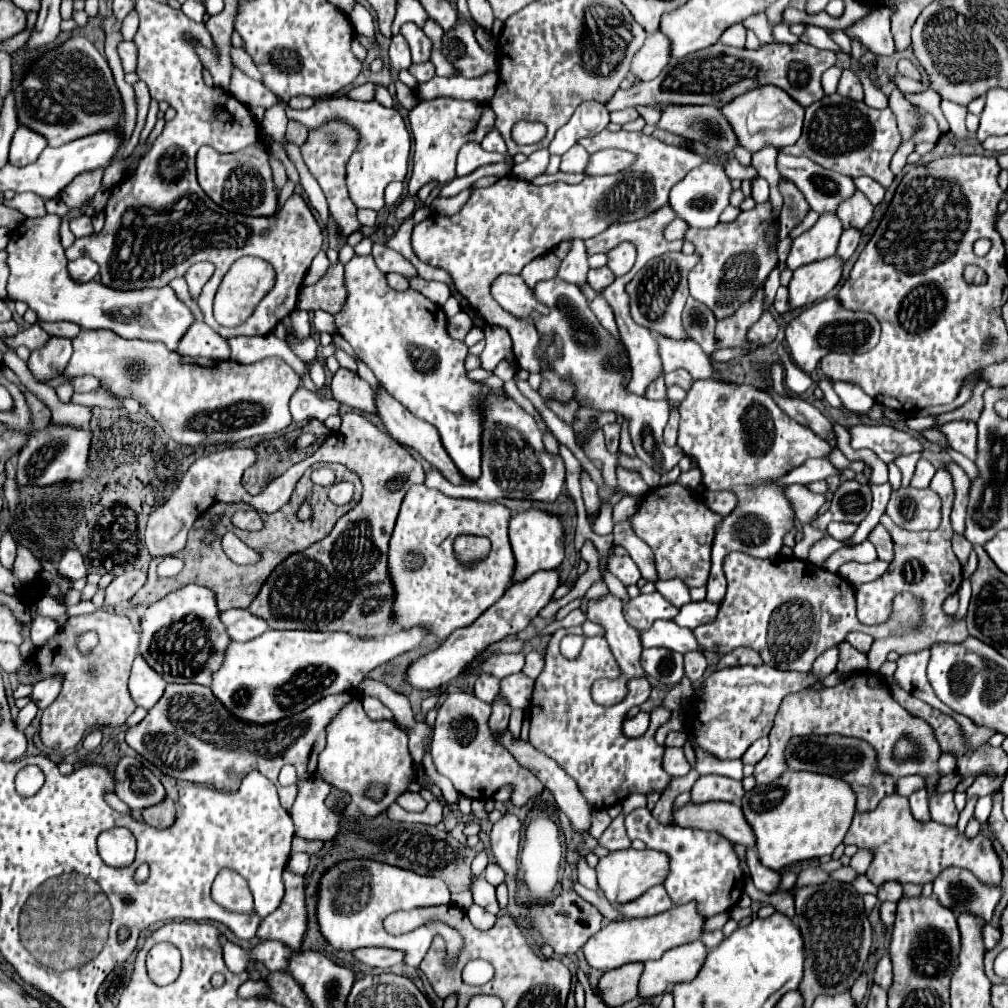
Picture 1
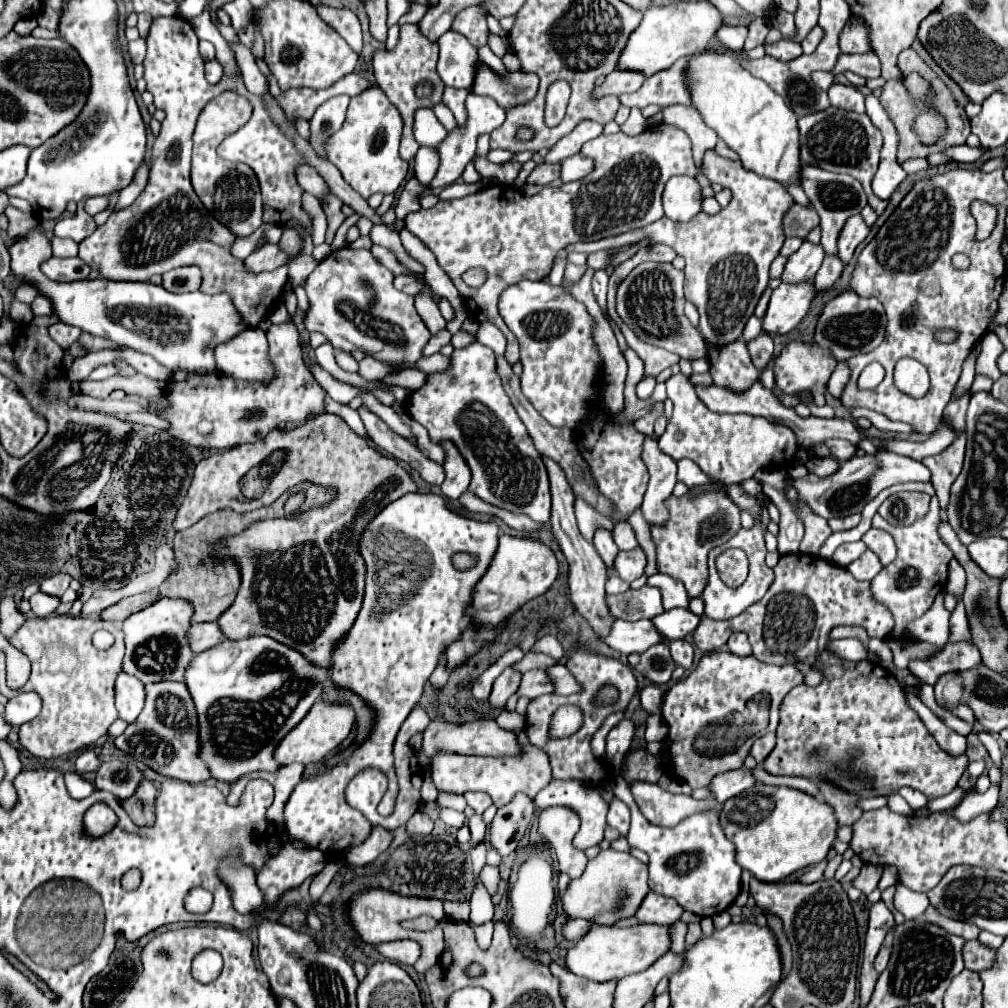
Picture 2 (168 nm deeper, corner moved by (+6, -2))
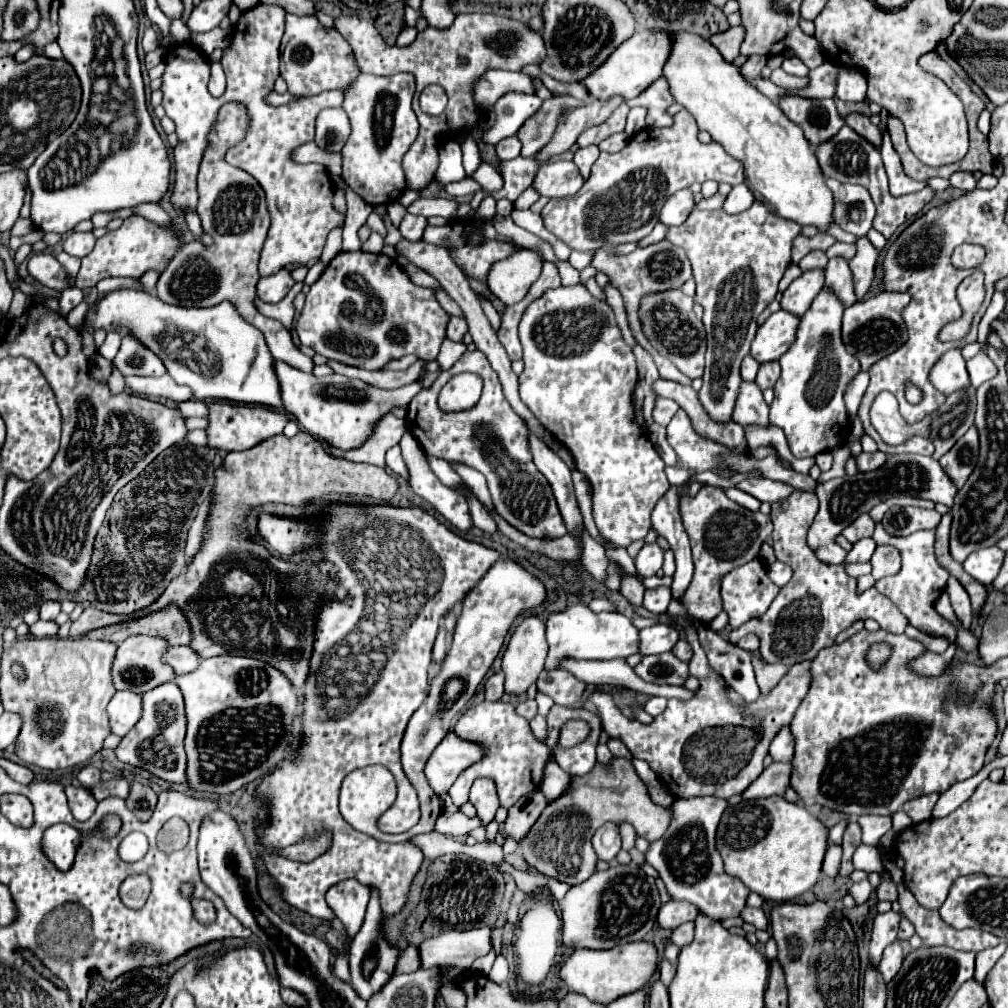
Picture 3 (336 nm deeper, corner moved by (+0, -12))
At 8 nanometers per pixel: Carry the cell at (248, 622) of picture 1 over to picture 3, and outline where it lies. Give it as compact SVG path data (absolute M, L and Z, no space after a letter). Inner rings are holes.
M171 646L165 654L165 662L171 664L177 674L187 674L199 666L201 658L191 646Z

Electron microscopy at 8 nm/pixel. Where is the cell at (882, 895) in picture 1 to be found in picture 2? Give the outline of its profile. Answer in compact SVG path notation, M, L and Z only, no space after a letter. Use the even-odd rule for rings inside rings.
M885 866L885 872L883 872L883 880L879 882L879 890L885 890L887 886L893 886L897 884L897 868L895 866Z

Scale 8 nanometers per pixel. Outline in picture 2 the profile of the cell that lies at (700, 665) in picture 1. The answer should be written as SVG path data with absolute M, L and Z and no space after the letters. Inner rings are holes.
M673 640L673 642L669 642L669 648L671 648L671 658L675 660L677 666L691 668L691 664L693 664L693 646L687 640Z

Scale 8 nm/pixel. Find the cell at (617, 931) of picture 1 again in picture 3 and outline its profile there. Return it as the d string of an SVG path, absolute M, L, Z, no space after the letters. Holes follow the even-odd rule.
M639 940L609 950L575 950L561 968L561 980L569 990L587 996L591 1002L609 1004L619 996L643 988L659 966L659 950L653 942Z

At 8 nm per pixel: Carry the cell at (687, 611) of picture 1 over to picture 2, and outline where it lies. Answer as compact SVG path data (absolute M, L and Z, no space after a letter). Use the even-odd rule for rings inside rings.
M673 608L673 610L667 610L667 612L651 618L653 626L667 642L685 638L687 634L691 634L697 628L699 620L701 620L699 616L695 616L691 610L685 610L685 608Z

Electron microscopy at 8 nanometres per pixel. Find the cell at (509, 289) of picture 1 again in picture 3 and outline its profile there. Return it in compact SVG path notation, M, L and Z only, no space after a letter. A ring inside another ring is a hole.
M583 284L551 288L541 298L537 298L535 302L531 302L529 308L525 310L525 314L521 318L521 324L519 324L519 340L523 344L523 362L525 362L525 370L519 376L519 394L521 394L521 400L537 416L537 420L545 426L545 430L549 430L563 446L569 448L569 452L575 458L577 470L581 474L585 474L585 478L589 480L591 494L593 494L593 518L595 518L595 524L597 524L599 532L607 540L615 542L617 546L629 546L635 540L643 540L647 536L649 528L651 528L651 522L649 522L651 510L657 504L657 500L665 494L665 490L669 488L669 482L667 482L665 472L663 472L665 464L663 464L661 456L655 452L655 448L649 442L649 438L645 436L643 442L637 442L637 440L641 440L641 428L637 426L635 416L633 416L633 390L635 390L635 382L637 382L637 366L635 366L635 356L633 356L631 348L621 338L621 332L617 328L617 322L615 322L615 316L613 316L611 306L609 304L603 304L595 296L591 296L589 290Z

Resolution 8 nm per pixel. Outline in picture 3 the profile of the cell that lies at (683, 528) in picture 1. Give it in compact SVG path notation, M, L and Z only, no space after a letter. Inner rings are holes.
M703 486L695 498L681 498L681 516L685 530L691 540L691 550L693 550L693 564L695 564L695 574L693 582L689 584L689 590L685 590L683 606L685 610L697 618L699 622L707 624L711 618L715 618L721 612L721 578L729 570L749 562L749 558L759 554L761 544L771 536L773 524L771 518L761 514L761 512L749 512L737 502L725 498L725 494L719 488L713 486ZM713 538L733 538L733 554L731 550L727 552L727 546L721 548L715 544Z

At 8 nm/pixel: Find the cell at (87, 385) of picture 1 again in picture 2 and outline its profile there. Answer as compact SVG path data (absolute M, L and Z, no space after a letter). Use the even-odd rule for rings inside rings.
M103 364L103 366L99 366L99 368L95 368L95 370L91 372L89 380L105 380L105 378L109 378L109 376L115 376L115 374L117 374L115 370L117 370L117 368L115 368L113 364Z

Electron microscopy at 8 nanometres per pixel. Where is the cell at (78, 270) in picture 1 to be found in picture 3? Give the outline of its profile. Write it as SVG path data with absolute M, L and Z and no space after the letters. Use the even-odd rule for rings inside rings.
M35 254L29 260L29 274L41 282L45 288L63 292L65 288L73 286L69 274L65 274L65 268L59 266L59 262L51 254Z

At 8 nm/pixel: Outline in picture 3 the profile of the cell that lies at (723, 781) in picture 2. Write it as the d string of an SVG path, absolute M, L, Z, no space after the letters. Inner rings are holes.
M773 762L771 766L767 766L759 778L753 782L753 786L749 786L745 790L743 800L753 800L753 798L767 798L773 794L783 794L785 788L789 786L789 774L791 774L791 764L779 764Z

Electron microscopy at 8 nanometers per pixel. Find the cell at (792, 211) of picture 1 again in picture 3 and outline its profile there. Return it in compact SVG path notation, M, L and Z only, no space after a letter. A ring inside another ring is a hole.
M813 250L813 252L809 252L801 262L799 262L799 266L801 266L801 270L811 270L811 268L825 268L827 266L827 256L825 256L825 252L823 250Z

